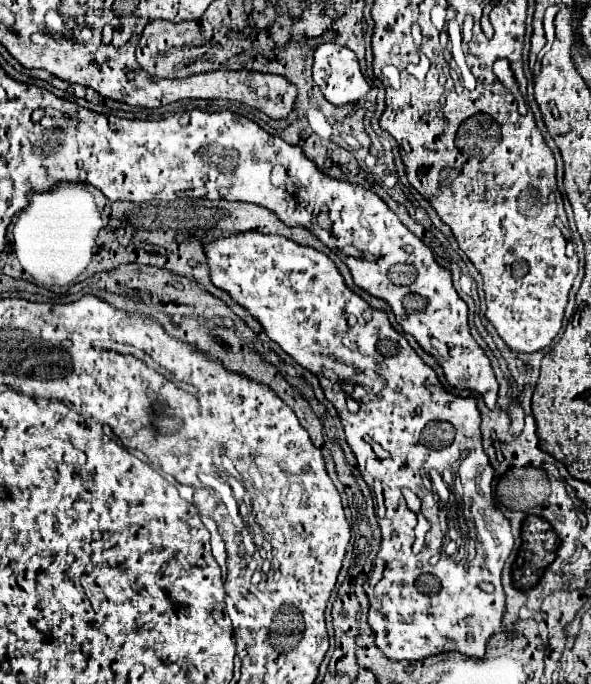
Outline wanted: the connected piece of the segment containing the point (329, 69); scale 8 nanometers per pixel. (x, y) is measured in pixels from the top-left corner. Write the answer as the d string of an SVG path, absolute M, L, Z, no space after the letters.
M334 42L316 48L312 76L324 98L338 106L358 102L370 92L370 84L360 72L356 54Z

